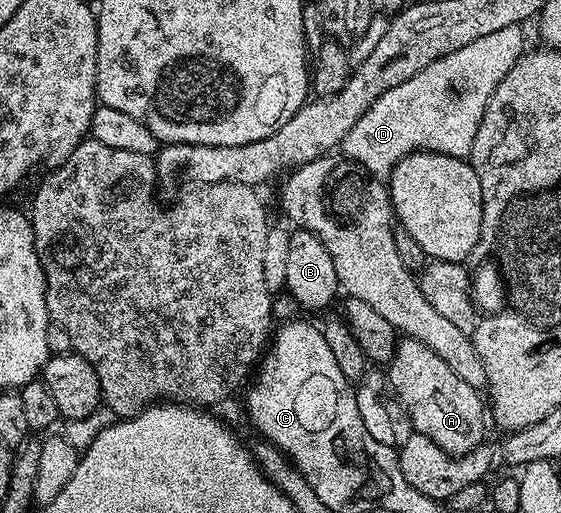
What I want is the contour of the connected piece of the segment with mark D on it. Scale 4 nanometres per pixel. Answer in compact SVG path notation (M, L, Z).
M517 24L494 30L494 34L486 34L470 46L438 58L402 86L382 94L344 136L343 155L361 164L374 178L391 176L394 166L411 152L471 157L474 134L478 134L490 94L498 90L498 82L526 51L524 30Z

